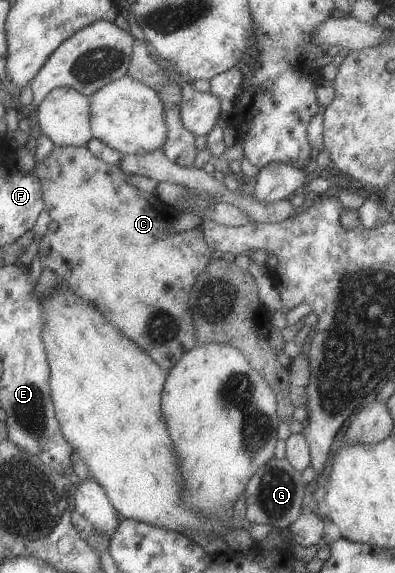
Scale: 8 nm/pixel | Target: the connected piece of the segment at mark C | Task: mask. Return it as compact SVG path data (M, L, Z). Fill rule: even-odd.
M54 146L46 160L36 162L34 172L41 183L45 209L58 223L56 232L47 231L36 240L42 266L65 281L75 296L92 302L107 322L148 352L164 372L170 372L186 352L198 345L189 295L213 253L205 242L202 226L175 232L176 209L162 203L155 193L142 192L129 184L120 167L99 160L87 147Z

